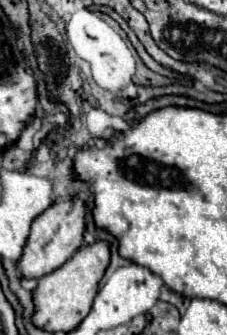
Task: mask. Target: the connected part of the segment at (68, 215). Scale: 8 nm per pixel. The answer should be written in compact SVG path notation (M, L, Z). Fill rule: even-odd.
M72 197L60 203L50 205L36 221L32 221L32 231L26 241L22 259L20 259L20 269L24 277L42 277L60 265L64 265L76 249L82 245L84 237L84 227L86 227L86 205L80 197Z

